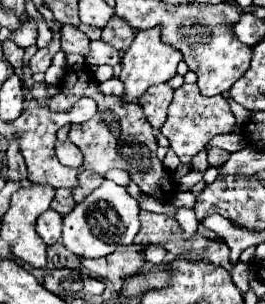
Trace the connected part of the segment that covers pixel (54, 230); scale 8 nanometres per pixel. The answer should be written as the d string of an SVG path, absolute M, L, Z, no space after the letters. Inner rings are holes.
M53 209L45 211L37 219L37 233L43 237L47 245L55 245L61 241L61 215Z

